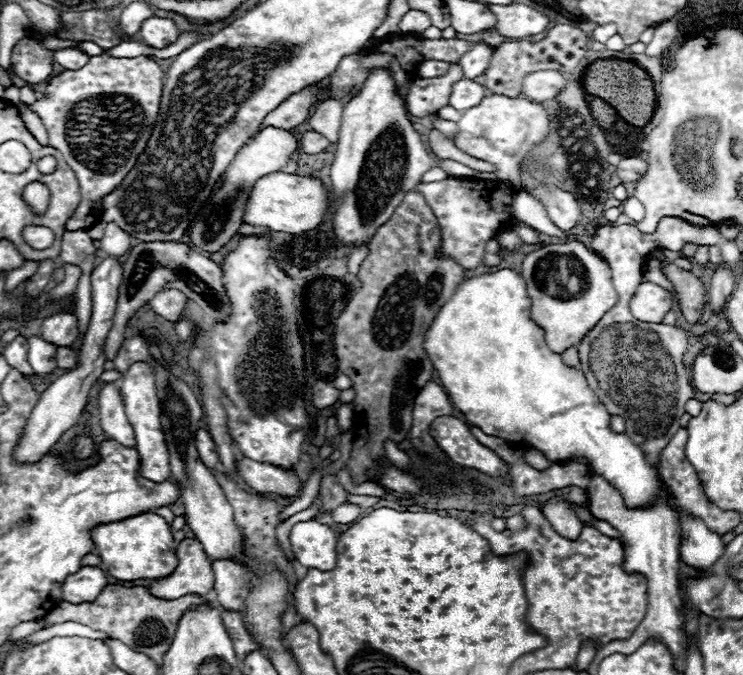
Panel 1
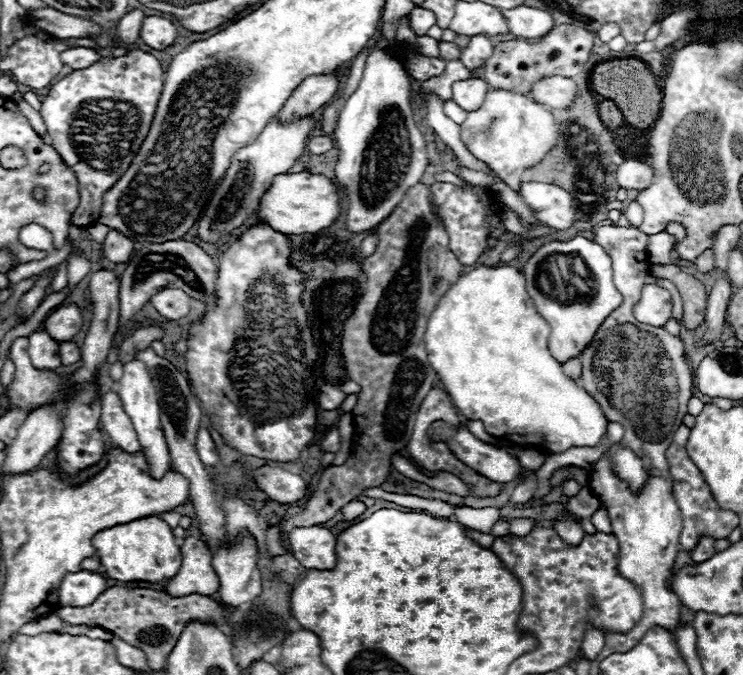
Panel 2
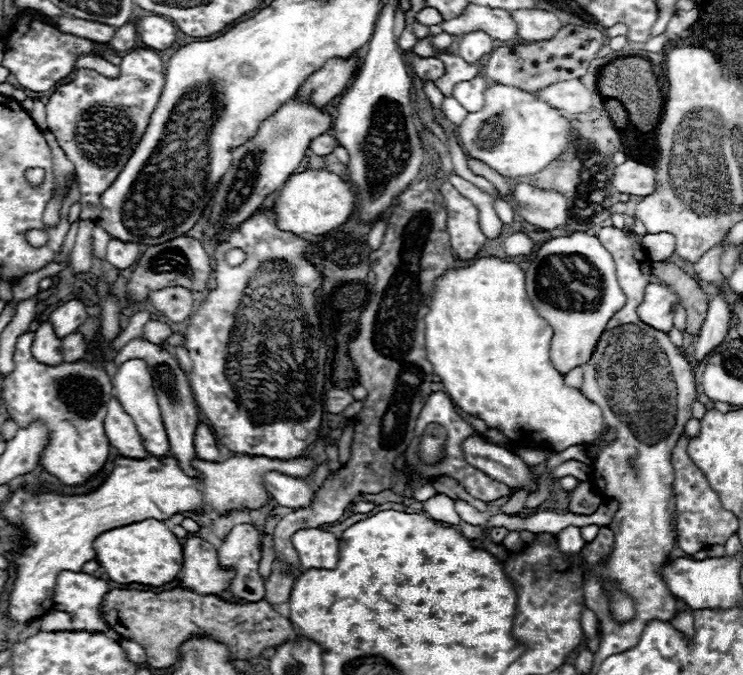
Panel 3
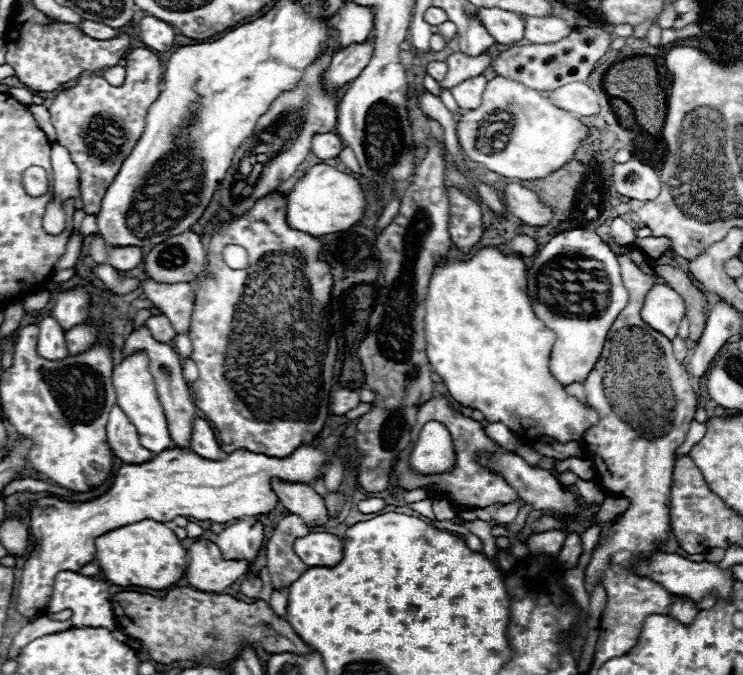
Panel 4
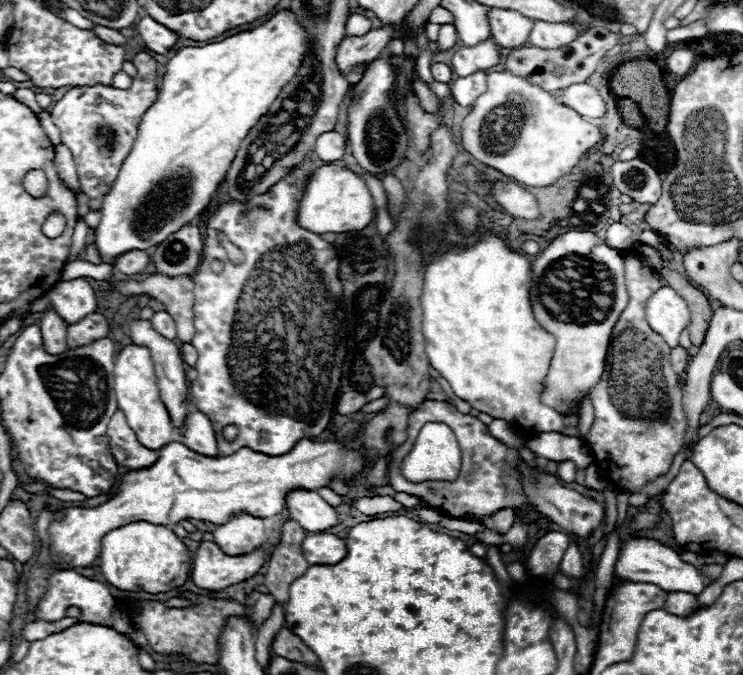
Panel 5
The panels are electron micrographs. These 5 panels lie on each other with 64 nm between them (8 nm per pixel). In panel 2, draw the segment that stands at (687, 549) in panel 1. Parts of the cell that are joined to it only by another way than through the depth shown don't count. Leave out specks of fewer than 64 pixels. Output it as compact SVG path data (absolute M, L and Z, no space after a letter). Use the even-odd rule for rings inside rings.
M700 538L696 550L690 552L692 560L694 560L694 562L704 562L704 560L712 558L712 556L716 554L716 552L714 552L714 542L716 542L716 540L712 540L712 538Z

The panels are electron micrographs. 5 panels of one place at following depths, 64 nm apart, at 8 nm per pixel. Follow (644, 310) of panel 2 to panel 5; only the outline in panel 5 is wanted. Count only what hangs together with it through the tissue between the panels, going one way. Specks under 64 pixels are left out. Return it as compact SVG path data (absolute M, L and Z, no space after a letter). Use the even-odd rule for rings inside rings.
M662 286L646 302L646 320L670 348L676 348L682 330L690 324L690 310L682 296L672 288Z

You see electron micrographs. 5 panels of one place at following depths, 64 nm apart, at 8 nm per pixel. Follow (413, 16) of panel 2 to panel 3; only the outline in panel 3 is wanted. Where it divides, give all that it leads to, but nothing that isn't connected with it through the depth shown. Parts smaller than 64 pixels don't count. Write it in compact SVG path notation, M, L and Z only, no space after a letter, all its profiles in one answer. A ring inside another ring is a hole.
M424 8L424 10L418 12L416 18L418 18L422 24L426 24L426 26L434 26L434 24L440 24L440 22L442 22L442 14L440 14L436 8Z

